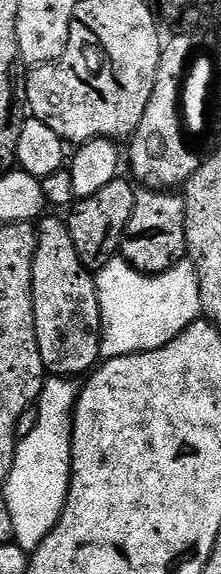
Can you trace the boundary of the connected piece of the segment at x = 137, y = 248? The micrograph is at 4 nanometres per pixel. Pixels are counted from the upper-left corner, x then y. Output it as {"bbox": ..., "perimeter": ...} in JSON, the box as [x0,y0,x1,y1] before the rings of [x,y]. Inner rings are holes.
{"bbox":[120,187,186,276],"perimeter":[[[142,187],[137,192],[131,218],[121,235],[120,259],[148,276],[158,276],[186,255],[185,197],[173,190],[154,190]]]}

